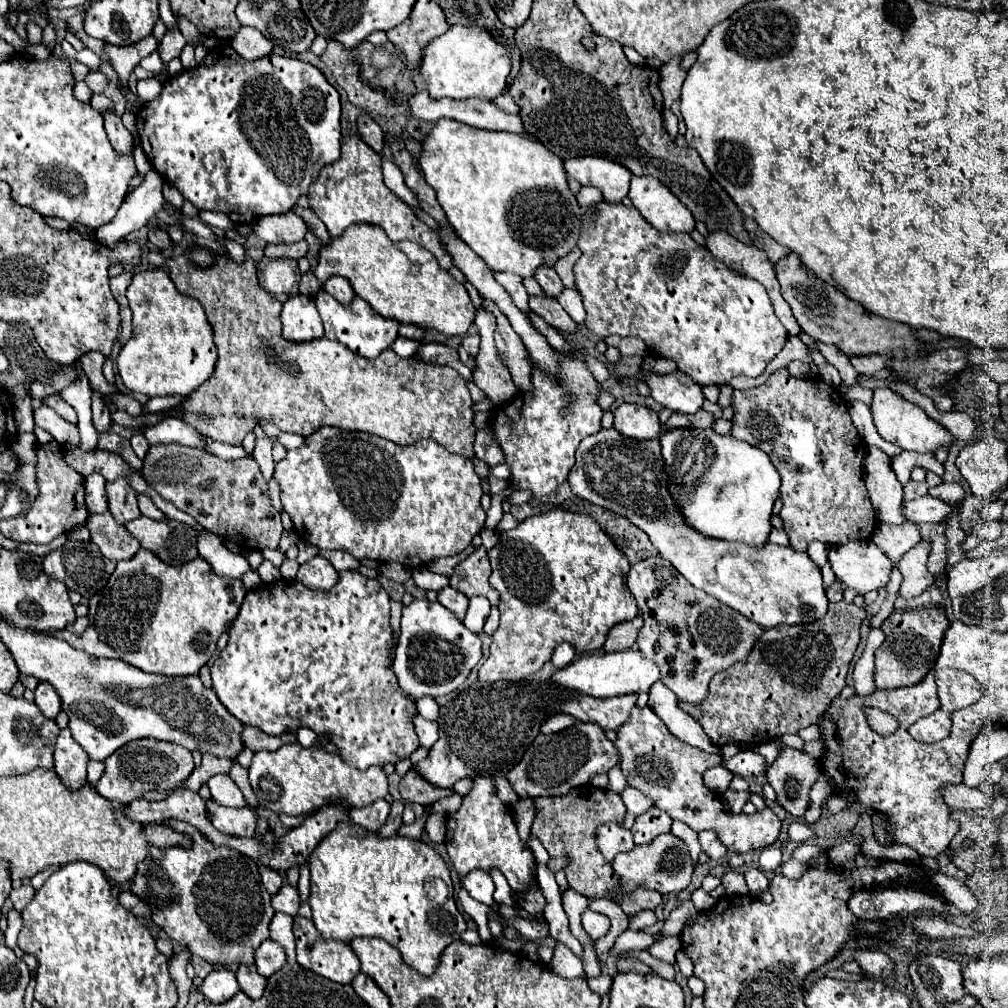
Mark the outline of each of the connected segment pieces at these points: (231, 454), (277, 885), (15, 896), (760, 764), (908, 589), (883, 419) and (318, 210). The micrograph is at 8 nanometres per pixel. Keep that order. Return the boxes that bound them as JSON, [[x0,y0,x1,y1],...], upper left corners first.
[[204,440,248,460],[260,866,284,896],[10,882,36,910],[726,750,766,778],[900,540,934,596],[870,388,956,454],[308,134,454,270]]

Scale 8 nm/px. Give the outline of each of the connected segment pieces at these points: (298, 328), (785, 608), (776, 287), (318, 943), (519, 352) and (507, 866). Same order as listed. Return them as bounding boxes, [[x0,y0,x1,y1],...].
[[282,296,324,342],[568,428,828,628],[706,232,800,336],[294,916,360,984],[480,296,530,392],[446,778,536,894]]

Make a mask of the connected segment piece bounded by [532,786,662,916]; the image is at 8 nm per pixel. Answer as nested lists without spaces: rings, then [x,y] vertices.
[[[596,786],[574,788],[566,796],[534,798],[536,818],[532,824],[532,834],[544,844],[550,856],[566,856],[568,868],[564,868],[568,884],[572,890],[584,894],[586,898],[612,898],[624,914],[632,916],[640,910],[656,910],[662,904],[662,894],[648,888],[636,888],[636,892],[616,892],[620,888],[620,878],[614,874],[612,866],[600,856],[596,848],[596,828],[602,824],[622,824],[626,806],[622,798],[610,790],[600,790]]]

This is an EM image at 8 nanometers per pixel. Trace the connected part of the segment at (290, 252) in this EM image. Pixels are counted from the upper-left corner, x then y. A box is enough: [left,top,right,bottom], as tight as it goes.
[264,240,308,260]

